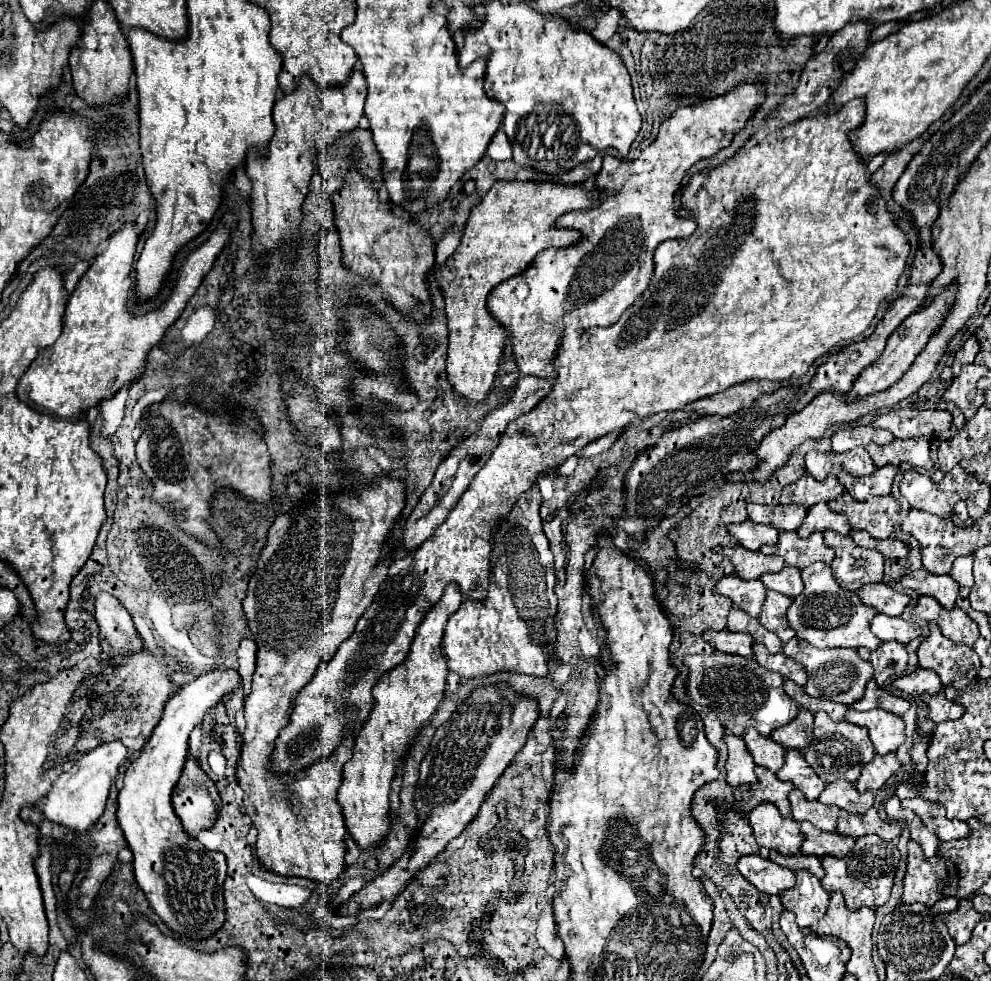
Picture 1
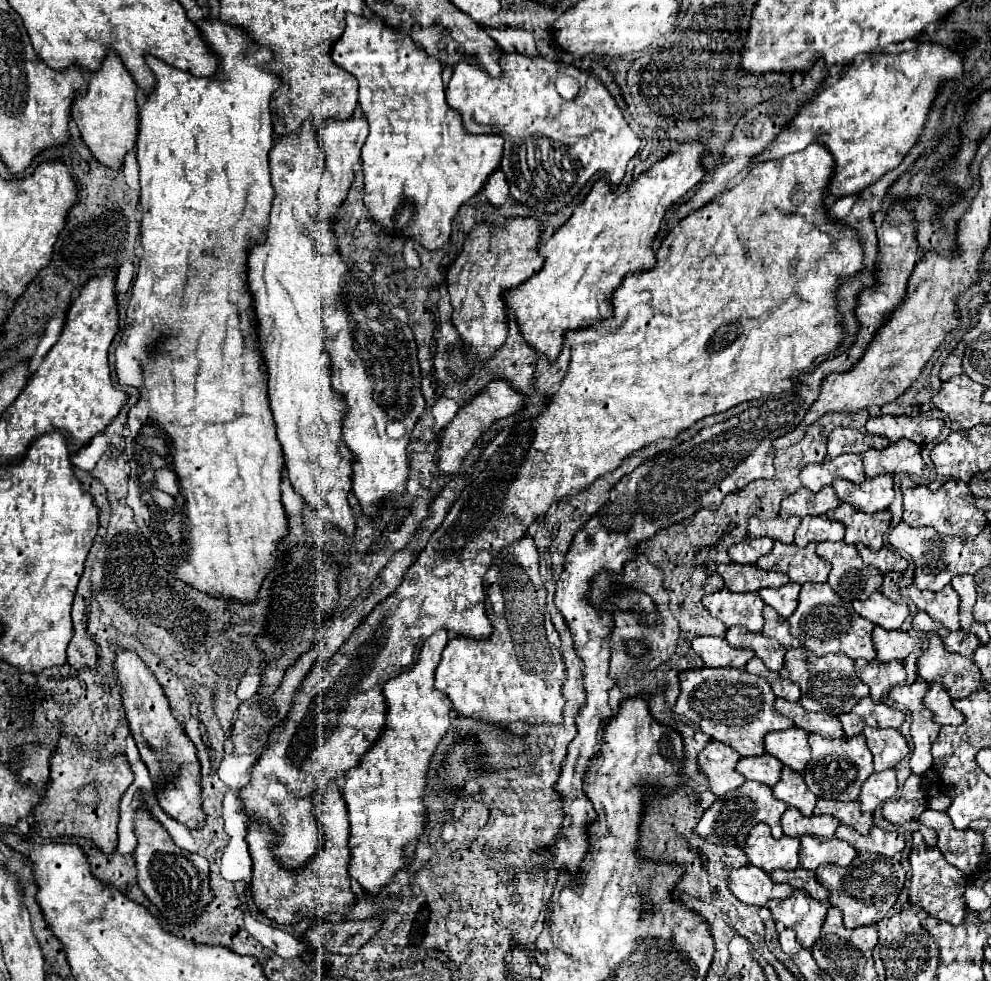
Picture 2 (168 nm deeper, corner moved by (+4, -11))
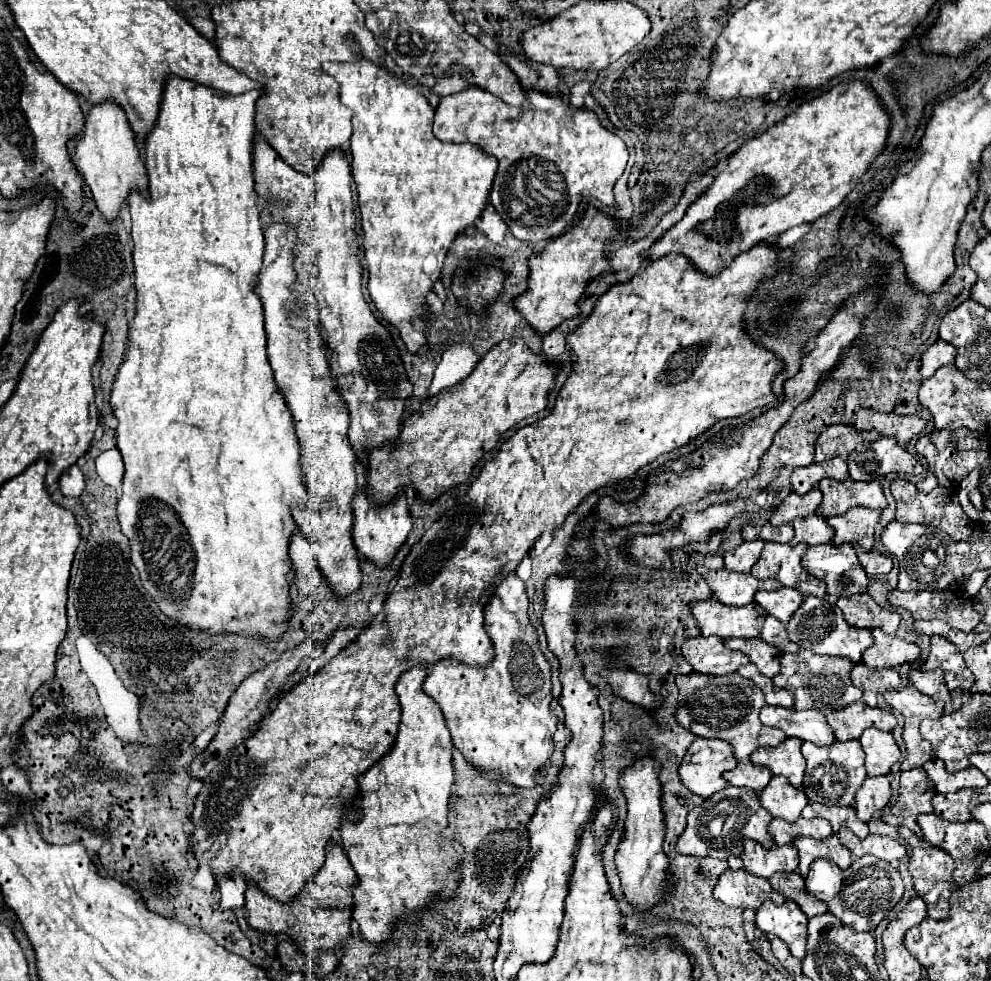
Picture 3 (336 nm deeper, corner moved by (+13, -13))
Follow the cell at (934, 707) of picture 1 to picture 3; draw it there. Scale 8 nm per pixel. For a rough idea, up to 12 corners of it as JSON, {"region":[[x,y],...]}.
{"region":[[942,671],[908,673],[916,689],[932,699],[946,701],[946,713],[960,709],[944,683]]}

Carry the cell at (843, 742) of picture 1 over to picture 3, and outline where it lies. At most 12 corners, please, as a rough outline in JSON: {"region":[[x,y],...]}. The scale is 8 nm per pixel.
{"region":[[858,741],[802,743],[802,791],[822,805],[854,805],[866,779]]}

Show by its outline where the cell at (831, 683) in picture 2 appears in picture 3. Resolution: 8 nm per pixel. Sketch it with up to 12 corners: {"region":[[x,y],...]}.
{"region":[[782,655],[774,685],[824,715],[862,699],[848,659]]}

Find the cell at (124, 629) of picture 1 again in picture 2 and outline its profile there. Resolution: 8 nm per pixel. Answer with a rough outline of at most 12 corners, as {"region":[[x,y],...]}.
{"region":[[115,647],[129,731],[171,819],[205,825],[195,745],[137,651]]}

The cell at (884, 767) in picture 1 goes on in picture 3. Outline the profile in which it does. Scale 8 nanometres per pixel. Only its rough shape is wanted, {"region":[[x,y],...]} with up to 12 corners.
{"region":[[868,777],[856,791],[856,817],[864,823],[888,805],[888,777]]}

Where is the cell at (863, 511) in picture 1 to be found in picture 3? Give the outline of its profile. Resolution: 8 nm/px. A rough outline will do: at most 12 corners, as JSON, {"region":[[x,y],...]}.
{"region":[[848,509],[826,519],[834,527],[834,545],[858,543],[872,549],[880,513]]}

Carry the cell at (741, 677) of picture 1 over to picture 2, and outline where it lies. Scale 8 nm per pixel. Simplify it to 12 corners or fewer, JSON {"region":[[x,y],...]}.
{"region":[[745,669],[679,673],[677,715],[741,757],[793,721]]}

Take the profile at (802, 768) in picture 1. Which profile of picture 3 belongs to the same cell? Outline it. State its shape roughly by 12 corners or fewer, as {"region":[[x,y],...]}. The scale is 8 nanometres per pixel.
{"region":[[772,777],[758,793],[778,819],[796,821],[808,799],[784,777]]}

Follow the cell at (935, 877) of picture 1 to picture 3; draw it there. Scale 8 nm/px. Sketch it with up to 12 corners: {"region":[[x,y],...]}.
{"region":[[898,827],[910,847],[914,889],[930,917],[948,915],[958,885],[946,851]]}

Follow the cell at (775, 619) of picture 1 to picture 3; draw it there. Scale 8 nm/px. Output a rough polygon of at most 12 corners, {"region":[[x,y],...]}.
{"region":[[772,615],[766,617],[762,635],[768,645],[784,653],[800,647],[786,635],[786,627]]}

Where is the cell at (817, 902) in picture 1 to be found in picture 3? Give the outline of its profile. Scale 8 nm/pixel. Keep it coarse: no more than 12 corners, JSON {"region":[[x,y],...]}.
{"region":[[794,901],[756,911],[794,957],[806,955],[808,917]]}

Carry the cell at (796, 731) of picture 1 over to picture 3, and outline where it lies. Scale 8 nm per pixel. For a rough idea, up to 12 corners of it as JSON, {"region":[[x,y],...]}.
{"region":[[782,741],[776,749],[756,749],[750,761],[784,775],[800,789],[806,761],[802,741]]}

